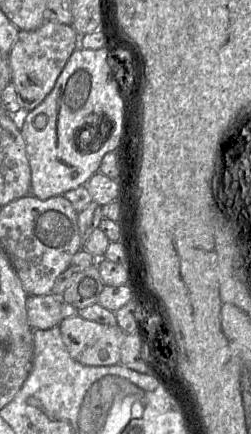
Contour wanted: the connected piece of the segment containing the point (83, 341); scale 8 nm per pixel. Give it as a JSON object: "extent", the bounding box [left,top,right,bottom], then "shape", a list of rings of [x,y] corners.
{"extent":[59,315,126,366],"shape":[[[78,315],[59,324],[63,343],[72,359],[85,366],[120,363],[120,349],[126,333],[118,326],[86,320]]]}

